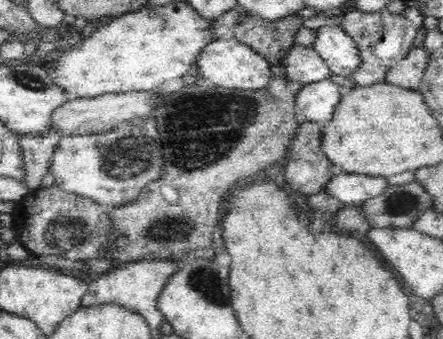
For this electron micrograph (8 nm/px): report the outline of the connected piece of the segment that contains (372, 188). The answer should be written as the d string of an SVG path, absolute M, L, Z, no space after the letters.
M338 173L327 186L327 192L337 195L347 204L359 205L391 188L389 177L366 174Z

